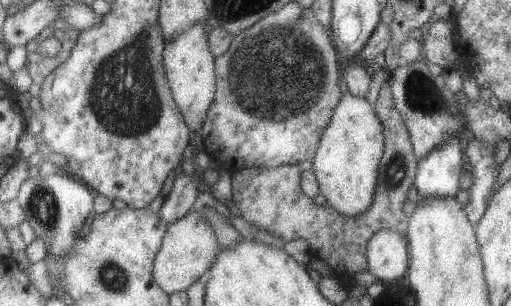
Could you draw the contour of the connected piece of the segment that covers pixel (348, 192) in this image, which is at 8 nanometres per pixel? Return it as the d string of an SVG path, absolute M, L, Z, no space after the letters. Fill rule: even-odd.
M349 92L340 96L337 106L333 109L329 124L324 128L314 157L312 158L312 173L316 176L318 189L325 198L326 204L346 217L356 217L365 212L372 203L377 182L377 171L384 151L384 136L382 124L375 111L366 99L354 97Z

